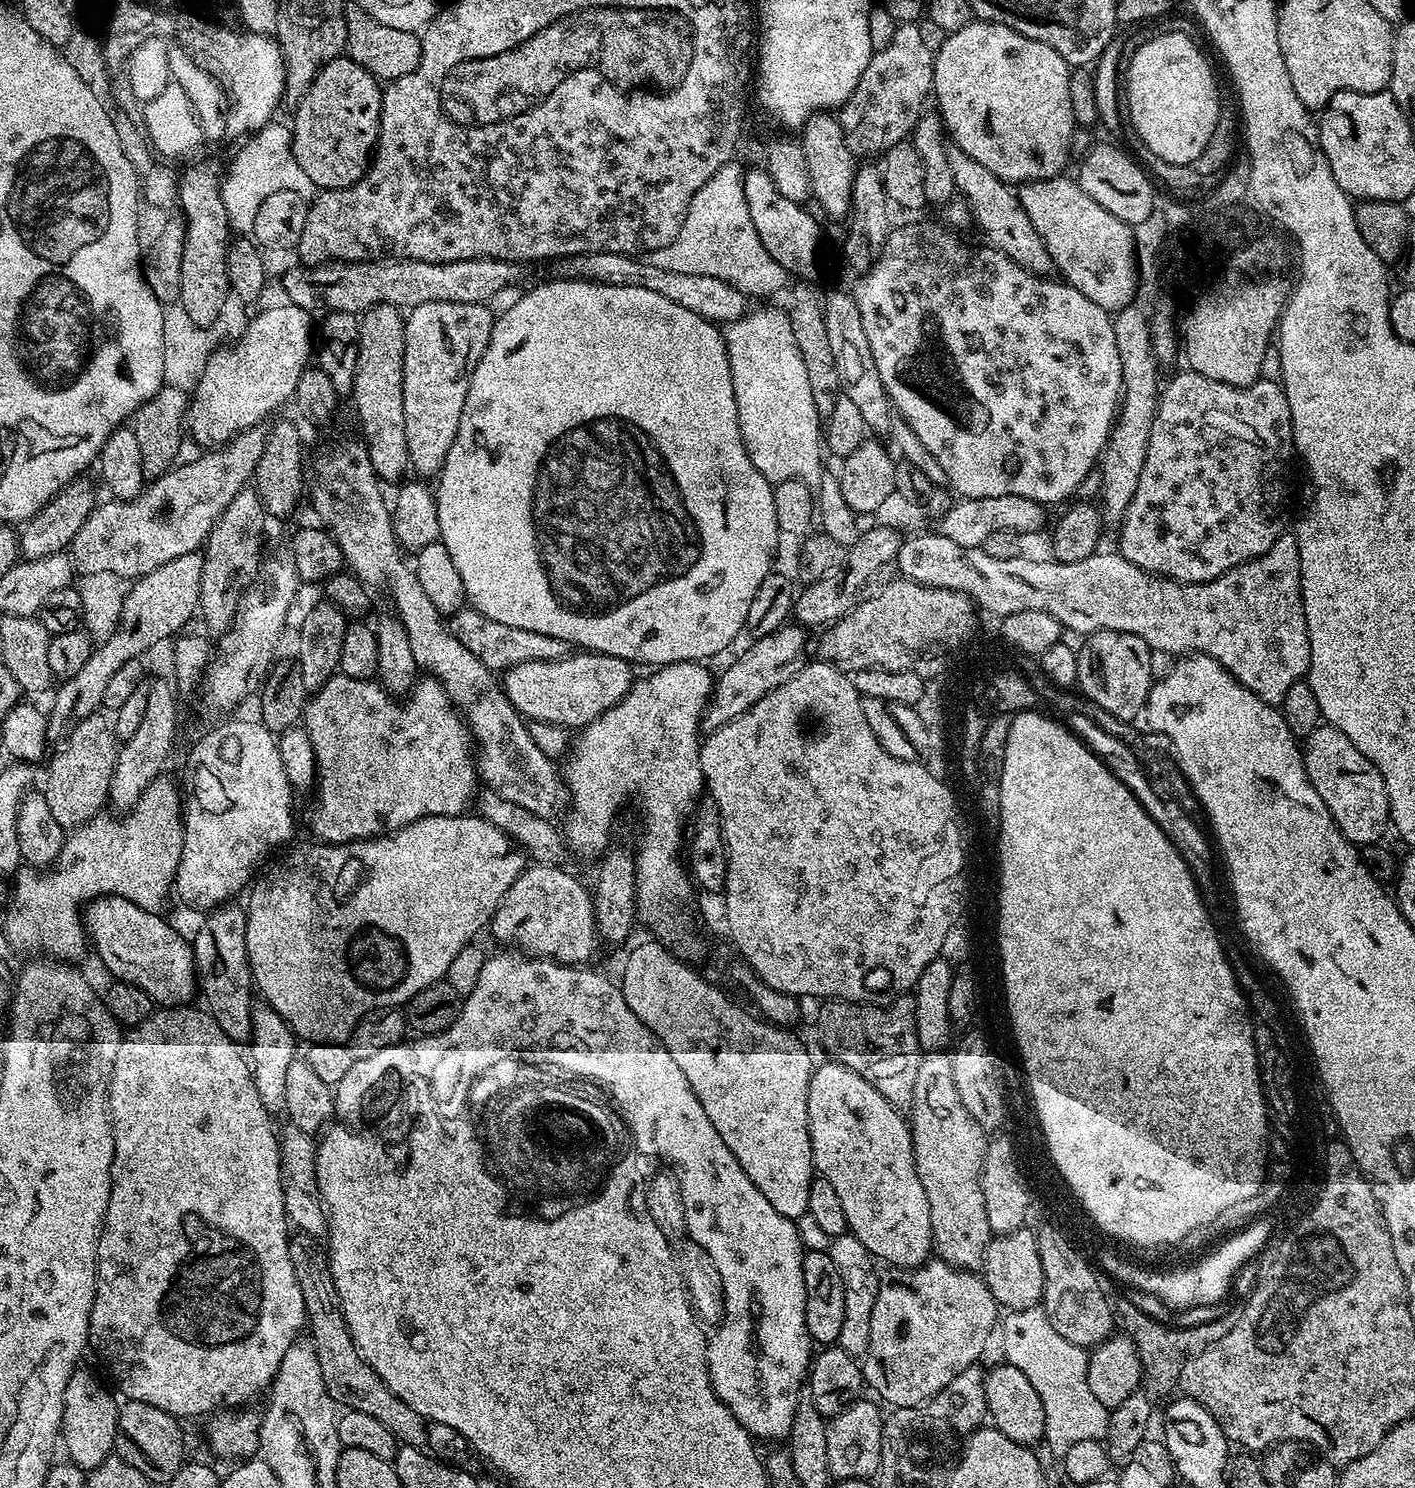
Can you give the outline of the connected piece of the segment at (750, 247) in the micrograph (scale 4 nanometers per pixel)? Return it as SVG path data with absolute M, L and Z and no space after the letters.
M729 162L716 171L714 178L710 178L710 182L706 182L706 186L698 190L698 194L694 194L688 213L684 215L679 234L666 246L651 253L650 262L661 270L674 270L674 274L702 274L724 280L750 298L768 296L783 286L786 269L777 257L770 255L766 246L762 246L762 238L758 238L758 230L748 228L746 222L750 222L750 210L746 206L744 172L736 162Z

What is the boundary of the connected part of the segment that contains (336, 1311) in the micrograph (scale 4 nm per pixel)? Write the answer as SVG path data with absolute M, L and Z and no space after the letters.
M296 1232L288 1249L290 1250L290 1262L294 1266L294 1274L298 1278L298 1286L302 1290L302 1302L306 1309L306 1328L309 1333L312 1331L310 1339L316 1348L318 1366L322 1366L322 1382L326 1382L326 1390L330 1398L336 1401L341 1409L370 1414L370 1418L378 1418L378 1422L382 1422L382 1426L386 1426L401 1445L419 1448L421 1452L426 1452L435 1460L442 1460L454 1468L467 1469L468 1463L474 1460L474 1453L465 1436L458 1430L454 1430L454 1426L446 1426L446 1422L427 1420L418 1410L414 1410L414 1406L408 1406L398 1394L394 1394L386 1386L386 1382L382 1382L379 1374L364 1361L362 1354L356 1349L356 1343L352 1341L344 1311L340 1309L336 1299L336 1287L332 1281L332 1271L328 1265L327 1255L321 1249L319 1252L316 1248L307 1248L304 1243L309 1243L309 1240L310 1237L306 1233Z

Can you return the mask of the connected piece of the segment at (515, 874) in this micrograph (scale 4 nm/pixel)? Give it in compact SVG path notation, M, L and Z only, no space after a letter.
M465 814L463 816L427 816L421 820L415 820L405 826L405 828L397 828L391 834L383 836L374 836L366 840L351 840L347 844L325 844L323 842L311 842L305 848L296 848L289 854L285 860L280 860L264 877L261 875L259 879L251 885L250 893L252 897L246 903L246 911L248 913L248 925L246 926L246 950L248 951L248 965L255 971L252 974L252 983L257 993L264 992L262 996L263 1003L268 1004L271 1008L282 1017L292 1027L293 1032L301 1041L311 1042L313 1044L339 1044L347 1041L351 1037L352 1029L369 1014L375 1014L381 1010L392 1010L397 1006L407 1005L408 1001L414 998L414 994L418 994L422 990L426 990L426 986L436 984L438 981L445 979L452 968L452 963L460 956L460 951L479 934L480 931L487 929L492 923L492 916L498 910L498 906L504 901L504 896L510 890L510 886L514 886L514 882L520 877L521 872L526 867L525 849L517 846L514 841L506 835L502 829L499 829L495 822L491 819L483 820L480 816L472 816L473 814Z

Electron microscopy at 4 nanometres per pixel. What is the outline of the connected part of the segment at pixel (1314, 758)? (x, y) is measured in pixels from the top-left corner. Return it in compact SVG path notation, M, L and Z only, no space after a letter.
M1327 722L1321 723L1303 741L1302 755L1308 780L1314 790L1318 790L1318 798L1326 802L1340 833L1357 846L1377 843L1380 835L1389 831L1390 817L1386 782L1370 758L1366 758L1366 754L1362 754L1346 734L1342 734L1342 730Z

